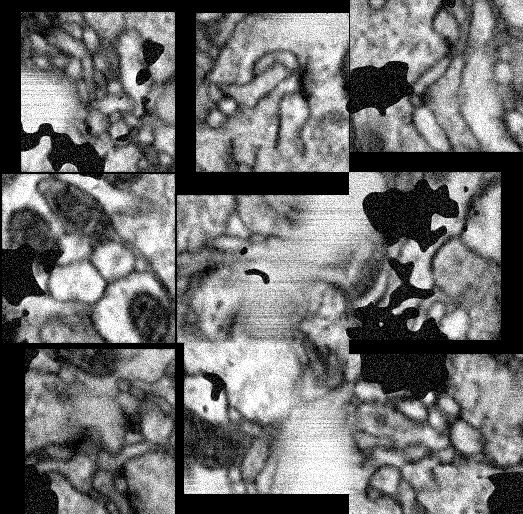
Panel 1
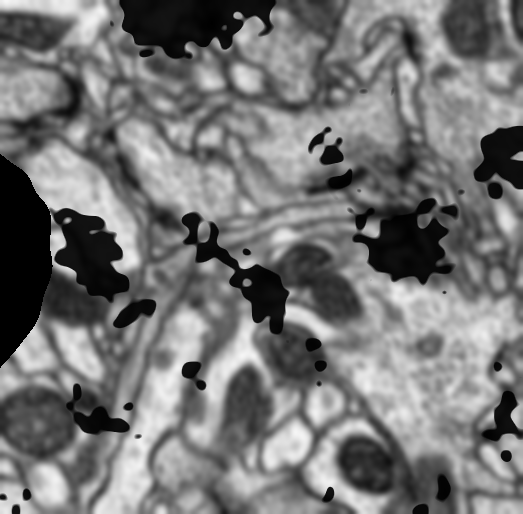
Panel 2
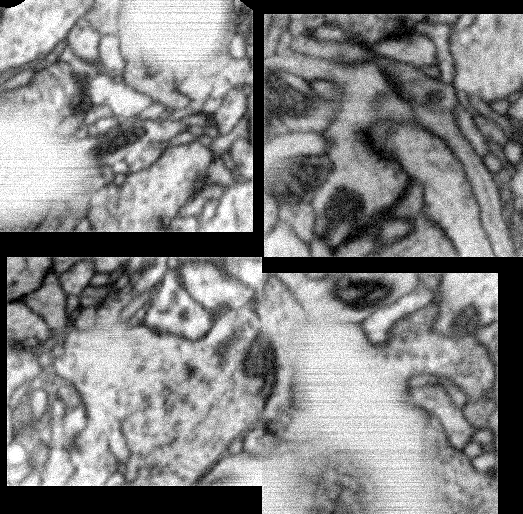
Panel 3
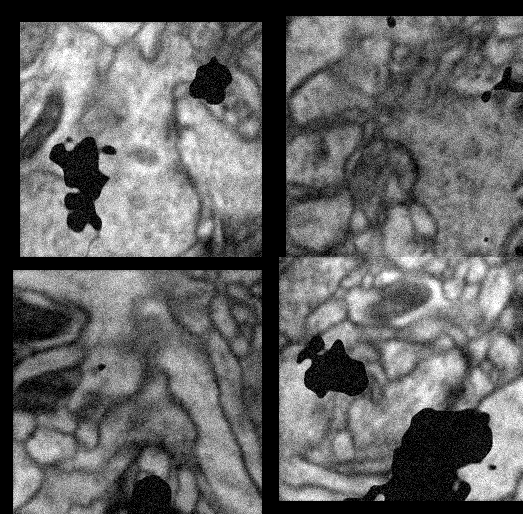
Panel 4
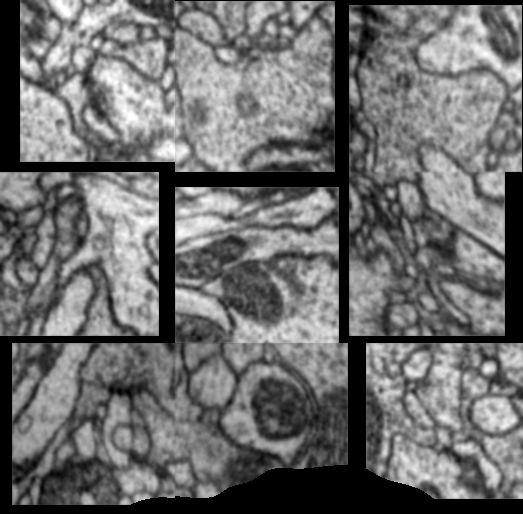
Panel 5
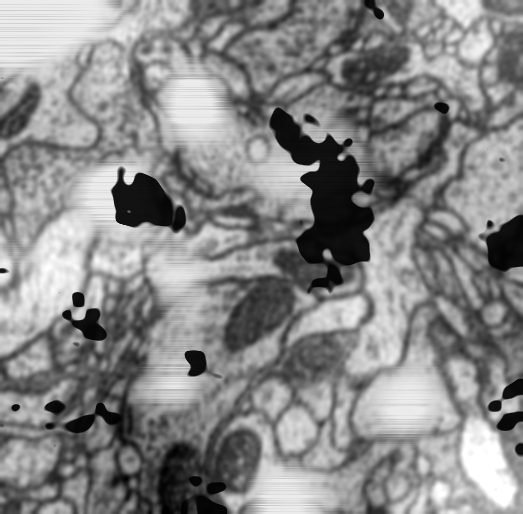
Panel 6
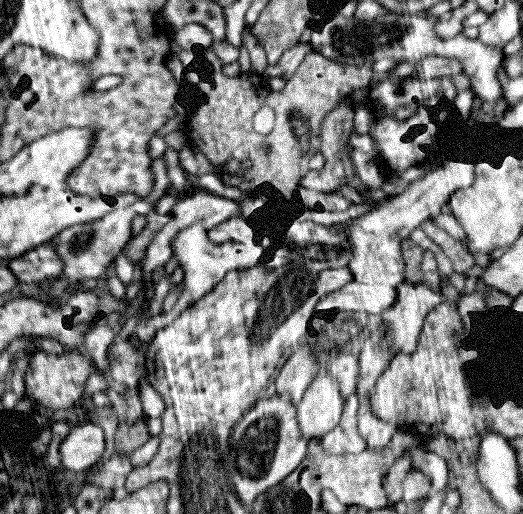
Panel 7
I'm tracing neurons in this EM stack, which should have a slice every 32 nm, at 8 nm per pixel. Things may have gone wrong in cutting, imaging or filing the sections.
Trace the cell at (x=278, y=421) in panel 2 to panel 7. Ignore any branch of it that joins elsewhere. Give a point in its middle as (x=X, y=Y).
(x=346, y=371)

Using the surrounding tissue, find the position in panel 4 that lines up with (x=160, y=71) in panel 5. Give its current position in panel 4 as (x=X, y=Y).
(x=391, y=374)

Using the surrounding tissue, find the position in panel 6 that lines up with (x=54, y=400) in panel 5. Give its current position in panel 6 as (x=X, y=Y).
(x=480, y=452)

